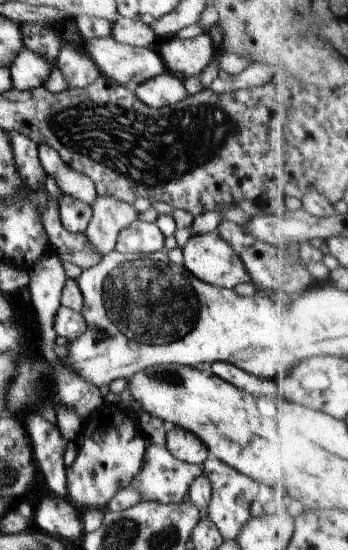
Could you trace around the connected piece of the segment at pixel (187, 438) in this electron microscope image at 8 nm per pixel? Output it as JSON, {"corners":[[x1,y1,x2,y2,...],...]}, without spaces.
{"corners":[[180,426,168,427,164,446,174,458,188,464,202,465,211,456,206,445,199,438]]}

